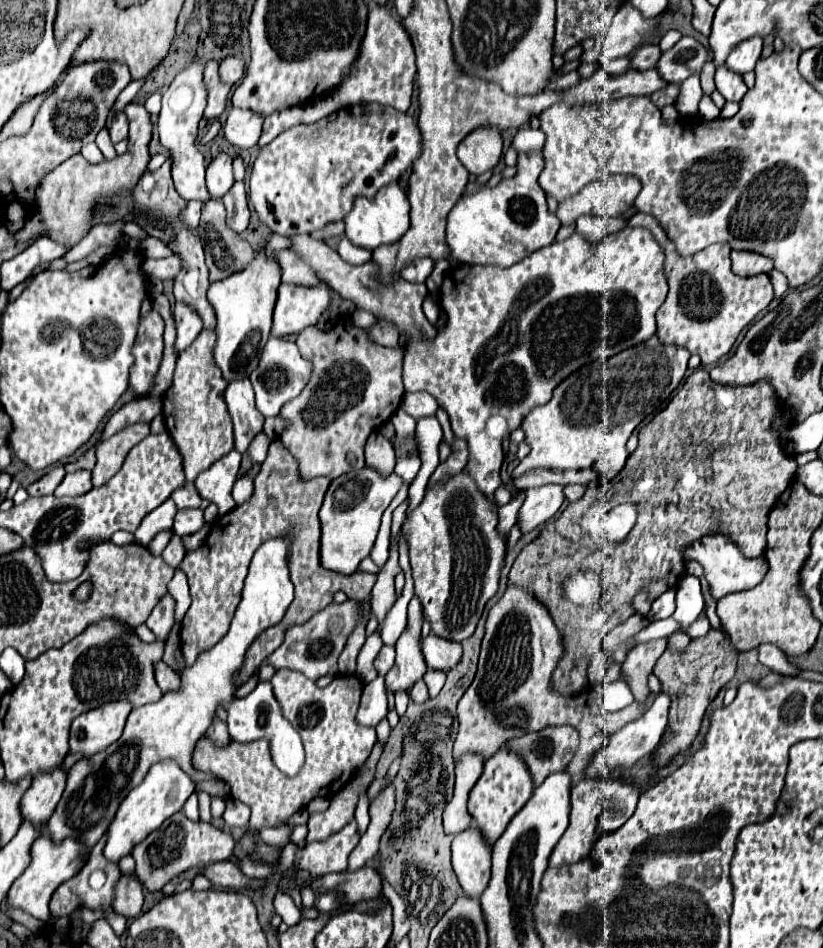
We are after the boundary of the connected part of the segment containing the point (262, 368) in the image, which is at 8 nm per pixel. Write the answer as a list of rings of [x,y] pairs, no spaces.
[[[270,336],[264,352],[262,352],[262,358],[260,358],[260,364],[258,364],[258,370],[254,370],[254,374],[250,376],[250,382],[254,386],[254,392],[256,392],[256,408],[268,418],[268,416],[278,416],[282,404],[286,404],[290,398],[296,398],[296,394],[300,394],[302,386],[306,384],[306,378],[310,374],[310,362],[306,362],[298,348],[296,348],[296,342],[292,338],[274,338]]]

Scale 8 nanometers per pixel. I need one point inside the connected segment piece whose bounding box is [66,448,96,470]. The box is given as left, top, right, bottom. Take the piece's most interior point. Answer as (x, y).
(88, 460)

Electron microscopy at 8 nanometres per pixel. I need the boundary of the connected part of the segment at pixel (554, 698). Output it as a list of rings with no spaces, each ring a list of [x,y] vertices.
[[[508,588],[488,612],[478,672],[458,702],[460,728],[454,742],[454,760],[462,754],[480,754],[488,760],[510,738],[546,726],[570,724],[580,732],[582,704],[589,694],[568,698],[554,692],[550,684],[562,652],[562,636],[548,610],[528,592]]]

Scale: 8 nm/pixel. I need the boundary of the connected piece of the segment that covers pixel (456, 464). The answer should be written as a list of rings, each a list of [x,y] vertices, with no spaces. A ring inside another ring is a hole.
[[[439,408],[436,412],[436,417],[443,430],[443,440],[452,448],[452,454],[450,454],[450,458],[448,458],[444,464],[438,464],[438,468],[436,468],[434,474],[430,476],[428,490],[430,490],[432,486],[436,486],[438,482],[446,482],[446,480],[452,478],[454,474],[458,474],[458,472],[466,466],[466,456],[468,456],[466,441],[454,436],[446,411]]]

